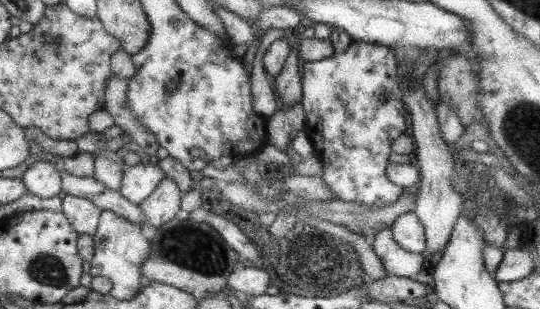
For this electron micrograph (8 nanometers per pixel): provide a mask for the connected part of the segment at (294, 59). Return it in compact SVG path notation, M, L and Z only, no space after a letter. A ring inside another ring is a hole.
M294 46L291 47L286 57L284 66L274 77L276 94L278 94L282 109L287 109L294 103L301 100L301 80L300 65L301 61ZM287 107L287 108L286 108Z

